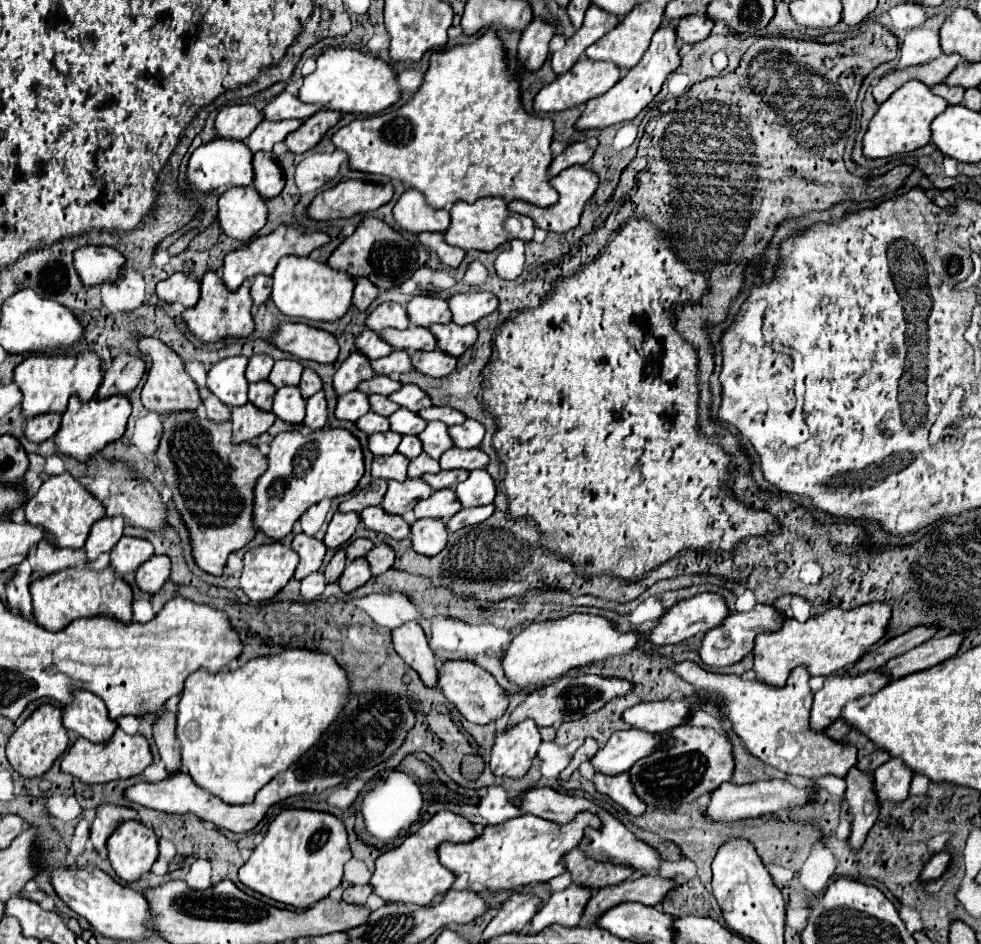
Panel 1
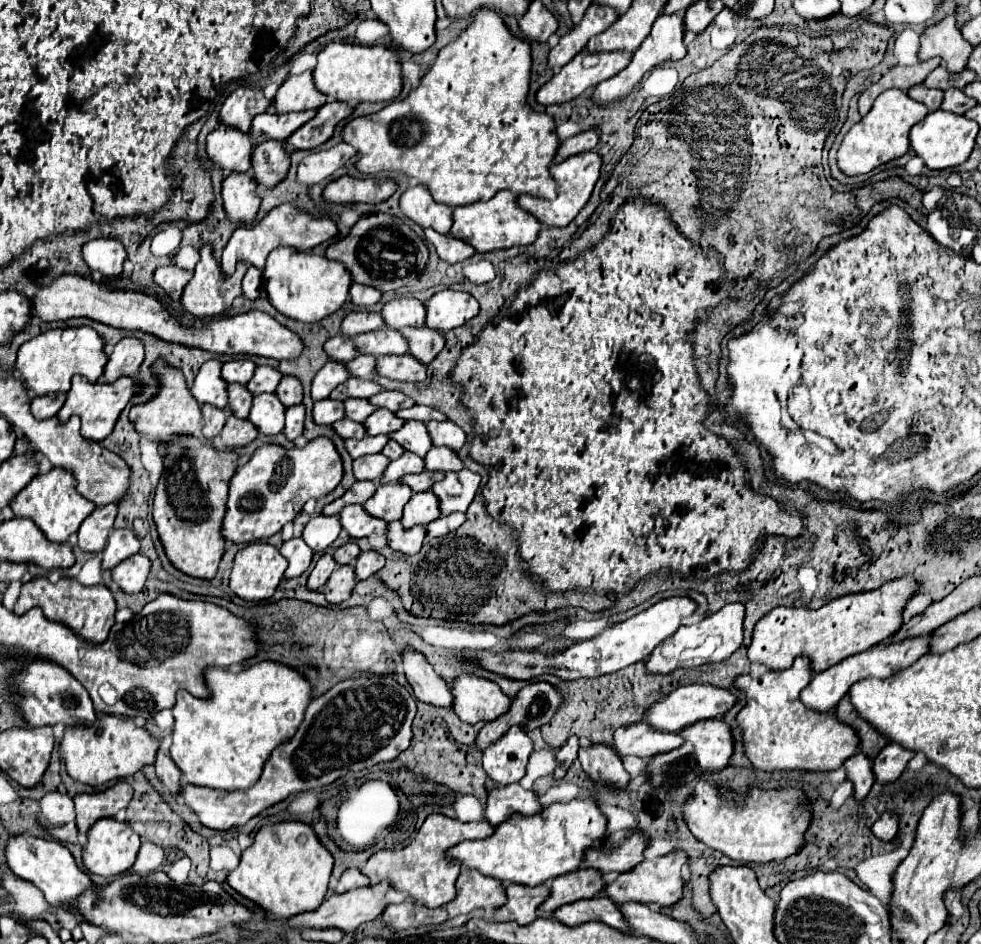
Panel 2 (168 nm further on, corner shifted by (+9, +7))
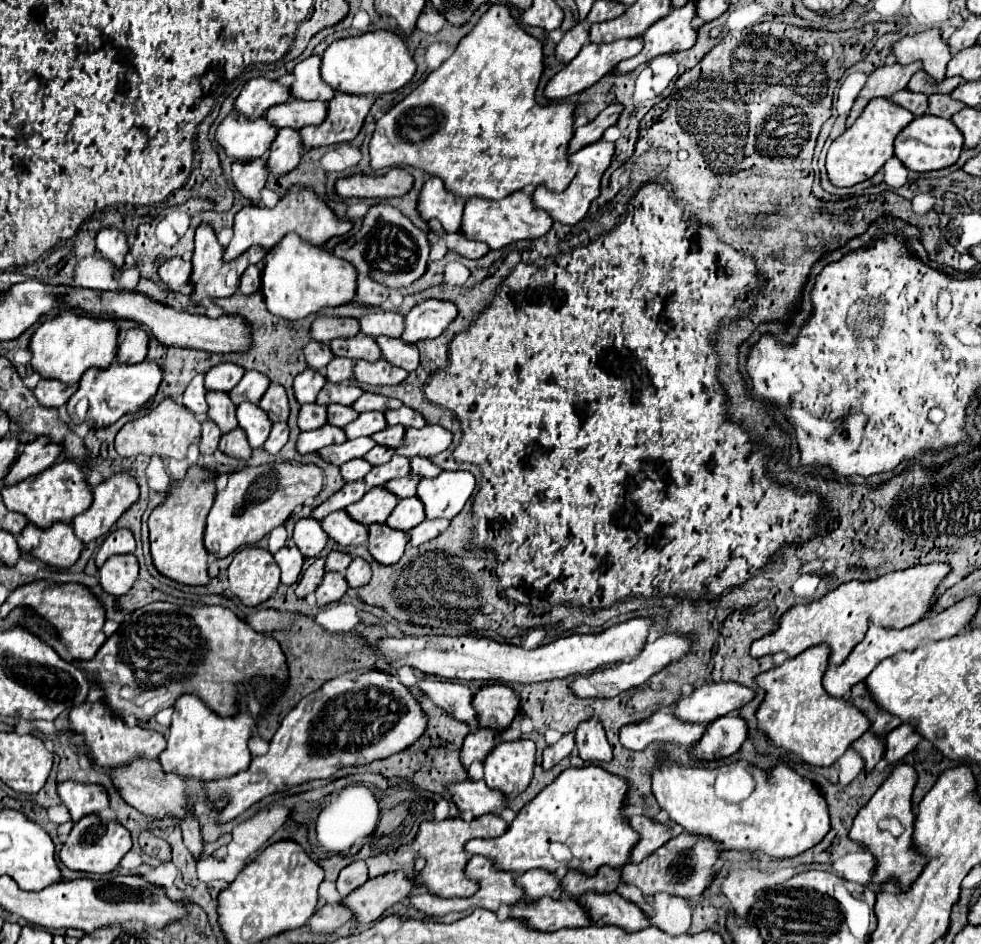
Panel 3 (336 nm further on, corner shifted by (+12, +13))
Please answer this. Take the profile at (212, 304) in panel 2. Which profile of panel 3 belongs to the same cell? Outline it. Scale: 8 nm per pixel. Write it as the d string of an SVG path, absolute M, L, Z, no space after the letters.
M202 223L198 229L196 229L196 241L194 241L194 257L192 257L192 277L190 277L190 283L194 287L194 293L190 295L190 299L194 303L200 303L202 299L206 297L212 297L212 299L220 299L220 297L230 297L236 293L238 285L240 285L240 275L246 271L246 267L250 263L258 263L266 251L260 247L260 245L254 245L250 247L244 255L240 255L238 259L232 259L230 263L224 263L222 261L222 245L218 243L214 231L210 225Z

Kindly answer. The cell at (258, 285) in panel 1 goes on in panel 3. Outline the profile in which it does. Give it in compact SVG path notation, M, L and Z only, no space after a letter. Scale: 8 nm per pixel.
M250 265L244 271L244 275L240 277L240 293L250 295L258 289L260 289L260 269L258 269L258 265Z

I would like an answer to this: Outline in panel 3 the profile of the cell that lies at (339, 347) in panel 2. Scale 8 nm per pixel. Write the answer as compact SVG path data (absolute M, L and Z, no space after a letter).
M310 341L304 347L304 355L308 361L308 367L322 371L324 365L328 365L328 361L332 361L332 349L328 349L328 343L320 343L320 341Z

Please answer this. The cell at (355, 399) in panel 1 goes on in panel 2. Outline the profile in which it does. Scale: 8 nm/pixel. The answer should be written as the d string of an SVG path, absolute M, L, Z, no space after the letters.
M323 399L313 405L313 421L317 425L333 425L343 419L343 403L335 403L333 399Z

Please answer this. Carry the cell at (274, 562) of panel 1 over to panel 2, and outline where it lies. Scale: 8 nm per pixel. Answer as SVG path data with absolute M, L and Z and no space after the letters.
M249 543L235 555L229 587L243 601L265 601L273 597L285 569L287 561L277 547Z

